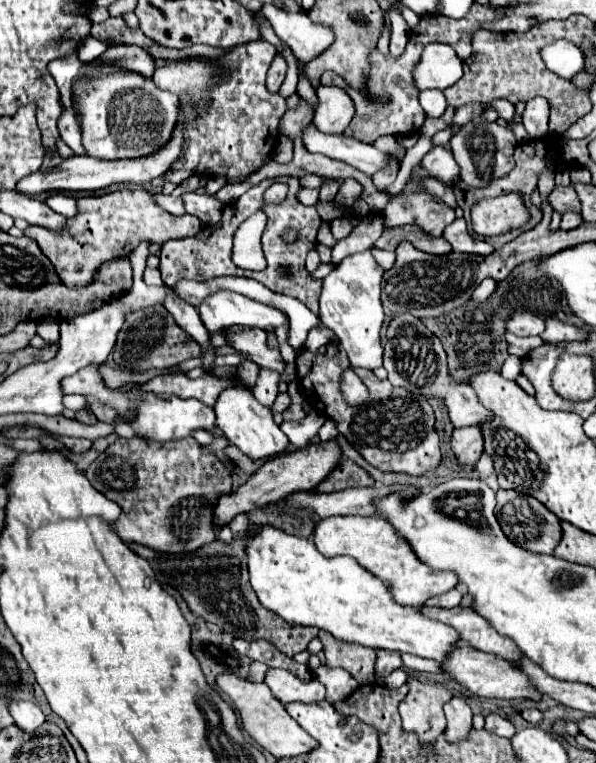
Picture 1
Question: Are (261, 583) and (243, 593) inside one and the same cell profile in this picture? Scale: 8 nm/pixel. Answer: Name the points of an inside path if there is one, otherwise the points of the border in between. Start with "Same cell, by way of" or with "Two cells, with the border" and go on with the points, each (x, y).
Two cells, with the border (245, 539), (247, 542), (246, 553), (249, 580), (260, 603), (287, 622), (297, 623), (299, 626), (318, 627), (319, 630)

